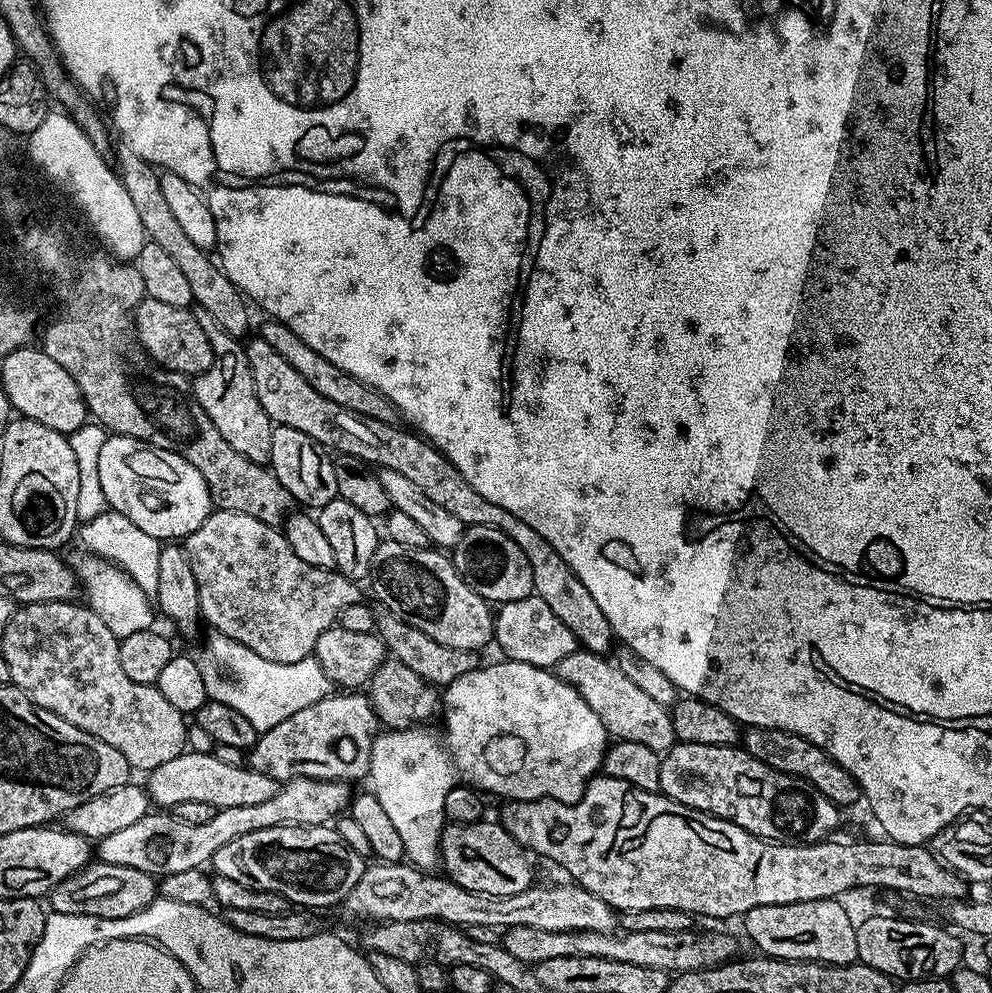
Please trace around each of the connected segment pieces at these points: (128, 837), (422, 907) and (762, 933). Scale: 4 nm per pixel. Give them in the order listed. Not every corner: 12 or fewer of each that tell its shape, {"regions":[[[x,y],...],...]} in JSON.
{"regions":[[[294,778],[206,826],[149,814],[98,841],[101,864],[157,878],[204,868],[270,826],[315,828],[349,807],[342,780]],[[408,862],[369,863],[342,908],[364,922],[616,932],[575,882],[499,896]],[[839,899],[742,917],[765,957],[857,963]]]}

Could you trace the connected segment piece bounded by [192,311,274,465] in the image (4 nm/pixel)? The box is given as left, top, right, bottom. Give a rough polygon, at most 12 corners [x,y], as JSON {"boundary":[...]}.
{"boundary":[[199,313],[214,363],[192,393],[218,434],[267,465],[273,422],[241,341]]}

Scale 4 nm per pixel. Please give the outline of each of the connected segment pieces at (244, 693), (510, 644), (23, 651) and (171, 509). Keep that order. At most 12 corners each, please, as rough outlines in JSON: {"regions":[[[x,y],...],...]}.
{"regions":[[[212,634],[208,698],[257,733],[334,692],[316,659],[270,662]],[[535,594],[499,605],[507,659],[549,670],[578,651],[570,626]],[[17,607],[2,654],[38,707],[147,774],[189,725],[93,608]],[[109,435],[107,507],[158,541],[214,510],[206,478],[146,440]]]}

